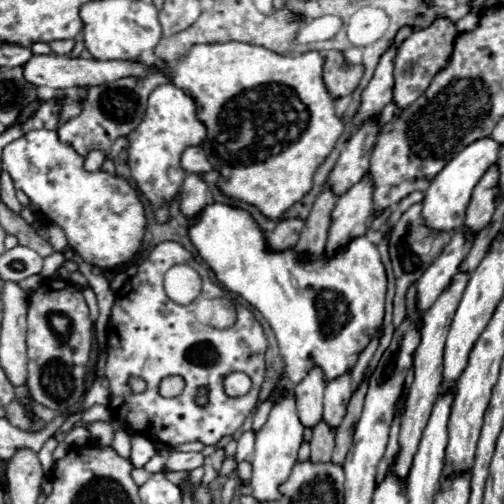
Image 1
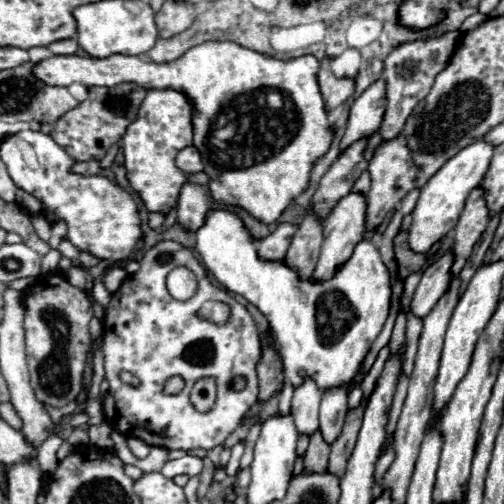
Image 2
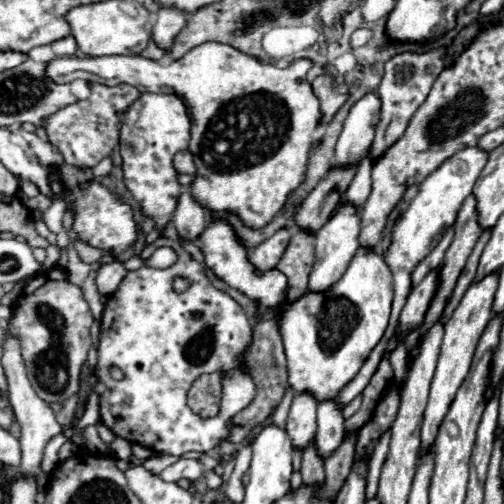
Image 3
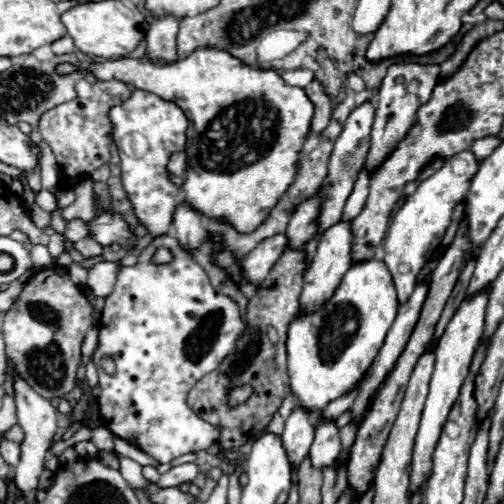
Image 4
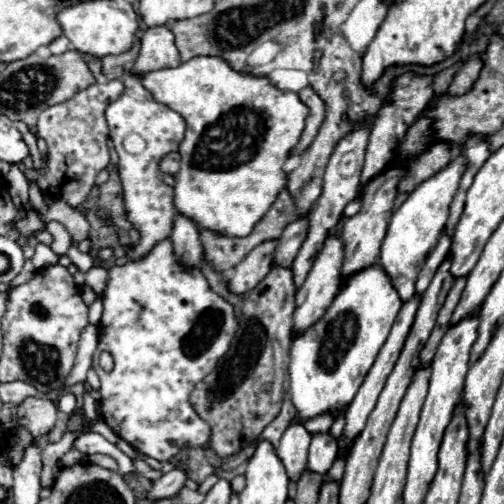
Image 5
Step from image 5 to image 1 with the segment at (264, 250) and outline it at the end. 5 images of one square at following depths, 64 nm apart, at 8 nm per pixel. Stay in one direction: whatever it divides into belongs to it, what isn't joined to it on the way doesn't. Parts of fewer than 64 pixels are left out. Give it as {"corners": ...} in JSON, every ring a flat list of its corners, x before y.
{"corners":[[284,218,278,222,278,226,266,234,268,238,268,248,270,250,286,250,296,244,300,238,300,232,304,228,304,220,300,218]]}

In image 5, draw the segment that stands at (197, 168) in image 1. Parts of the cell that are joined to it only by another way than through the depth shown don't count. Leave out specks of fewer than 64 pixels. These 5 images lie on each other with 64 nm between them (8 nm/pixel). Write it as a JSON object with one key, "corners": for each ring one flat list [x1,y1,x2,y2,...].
{"corners":[[170,152,162,164,160,164,160,170,166,172,166,174,176,174,180,170,180,154,178,152]]}

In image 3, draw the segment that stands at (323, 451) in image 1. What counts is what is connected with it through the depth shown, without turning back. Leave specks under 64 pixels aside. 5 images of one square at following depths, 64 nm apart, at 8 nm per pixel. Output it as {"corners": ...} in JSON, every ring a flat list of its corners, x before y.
{"corners":[[314,442,304,450,300,472,302,472,304,484,322,484,324,480,324,458,318,454,318,448]]}

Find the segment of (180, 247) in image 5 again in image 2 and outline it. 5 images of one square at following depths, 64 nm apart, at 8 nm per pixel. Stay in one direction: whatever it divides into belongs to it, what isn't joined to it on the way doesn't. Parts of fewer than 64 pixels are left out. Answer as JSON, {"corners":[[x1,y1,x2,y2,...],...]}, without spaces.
{"corners":[[186,182,182,186,180,198,178,198,178,222,184,224,190,232,196,232,208,214,210,206,210,196,206,196,206,186]]}

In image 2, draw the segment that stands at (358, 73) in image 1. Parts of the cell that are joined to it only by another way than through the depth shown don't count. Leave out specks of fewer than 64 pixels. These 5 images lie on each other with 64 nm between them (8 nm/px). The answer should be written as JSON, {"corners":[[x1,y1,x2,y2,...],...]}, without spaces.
{"corners":[[324,58,322,64,320,64,320,74,318,74,318,84,320,84,320,90,324,94,324,100,326,100,326,108,332,110,336,108,338,104,342,104,344,100,348,100,352,94,354,94,354,78,338,78,332,68,332,58]]}

